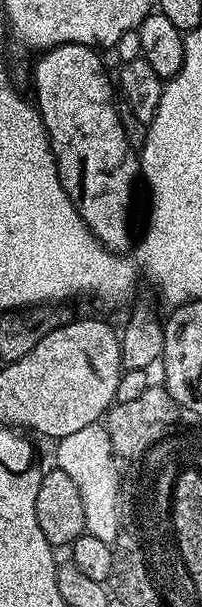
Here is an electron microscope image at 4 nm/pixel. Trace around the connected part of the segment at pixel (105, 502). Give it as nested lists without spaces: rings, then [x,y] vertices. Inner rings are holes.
[[[94,423],[54,444],[58,470],[69,473],[77,493],[81,493],[81,505],[85,505],[86,534],[103,539],[111,539],[115,533],[114,496],[115,467],[117,456],[107,433],[106,426]]]

